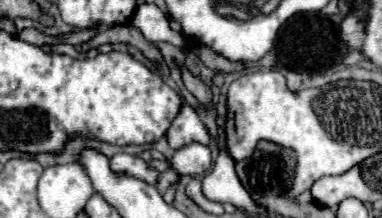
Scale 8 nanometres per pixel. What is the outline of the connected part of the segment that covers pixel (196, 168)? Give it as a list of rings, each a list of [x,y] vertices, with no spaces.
[[[188,143],[182,149],[178,149],[170,161],[166,161],[166,159],[164,161],[150,161],[150,165],[156,167],[158,171],[172,169],[178,175],[198,177],[198,175],[204,175],[206,171],[212,169],[212,157],[210,157],[210,149],[206,145]]]

